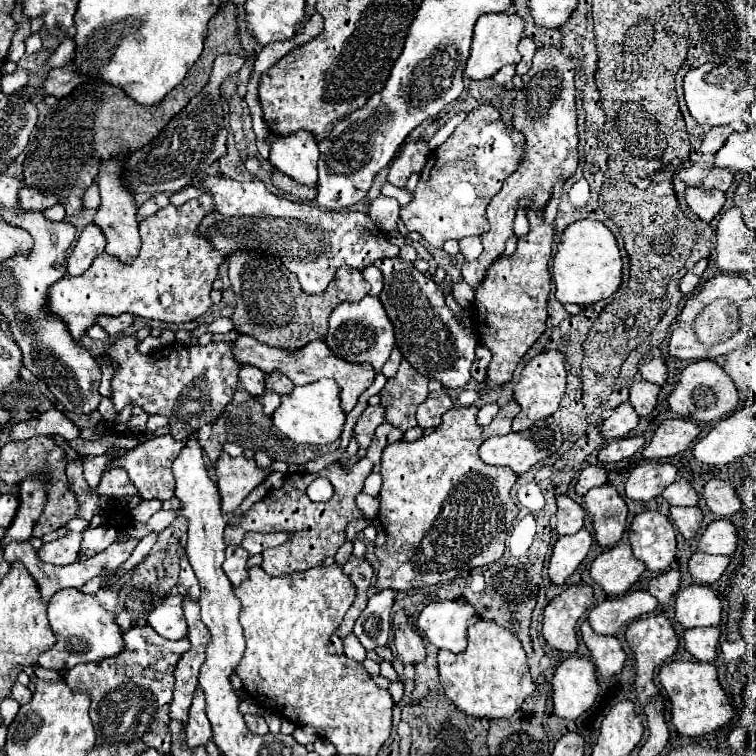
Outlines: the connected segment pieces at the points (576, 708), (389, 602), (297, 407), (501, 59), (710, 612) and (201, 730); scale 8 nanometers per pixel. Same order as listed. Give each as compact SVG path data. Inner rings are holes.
M586 657L564 659L552 677L554 713L562 719L578 719L594 705L598 695L598 681L594 665Z
M392 589L378 591L368 599L364 613L360 613L360 617L356 619L352 633L360 639L360 643L366 649L374 649L378 645L388 643L392 605L394 605L394 591Z
M320 379L310 385L294 387L292 393L282 395L282 403L272 413L272 421L276 429L280 429L288 439L294 443L312 443L312 445L326 445L340 437L344 425L344 411L340 409L338 385L332 379Z
M488 13L488 15L482 15L476 23L476 29L474 29L472 49L470 49L470 57L468 57L464 75L468 79L478 81L478 79L492 77L494 73L498 73L508 63L516 65L522 59L518 49L516 49L520 39L522 39L522 31L524 31L524 21L514 13Z
M690 585L682 589L676 597L676 621L684 629L708 627L708 623L718 625L722 607L716 593L704 585Z
M198 687L194 693L194 701L190 707L190 721L186 727L186 743L188 747L204 747L208 745L208 741L212 741L212 731L210 731L210 721L206 717L204 711L206 703L204 703L204 693Z

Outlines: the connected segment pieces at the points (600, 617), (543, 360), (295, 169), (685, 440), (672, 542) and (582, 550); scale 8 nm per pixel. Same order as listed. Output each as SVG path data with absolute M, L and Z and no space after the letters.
M648 591L606 599L588 611L588 623L598 635L618 635L624 625L656 609L656 599Z
M544 351L528 361L522 369L520 381L514 387L514 401L520 405L520 413L514 417L512 431L524 431L534 421L552 415L558 409L558 403L566 389L566 369L564 369L564 355L558 351Z
M298 131L288 137L268 135L272 145L270 163L302 185L316 185L318 181L318 143L312 133Z
M666 419L656 429L652 441L642 451L644 459L666 459L682 453L696 437L700 429L690 419Z
M644 511L634 517L628 531L634 557L644 561L648 571L664 573L676 555L676 533L668 517L658 511Z
M580 529L574 535L560 537L554 545L554 551L548 563L550 581L554 585L564 585L564 581L574 573L574 569L588 555L590 545L592 545L592 537L586 529Z

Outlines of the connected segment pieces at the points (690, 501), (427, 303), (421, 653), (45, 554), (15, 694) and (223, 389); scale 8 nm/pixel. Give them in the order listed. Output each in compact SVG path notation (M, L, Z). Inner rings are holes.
M678 479L672 485L668 485L662 497L670 505L696 505L698 503L698 493L692 489L692 485L686 479Z
M380 259L374 263L384 275L384 289L380 293L380 301L388 313L388 319L394 325L396 333L396 347L402 351L402 357L416 369L416 373L424 373L428 379L436 379L446 389L464 387L470 381L470 367L474 363L474 349L478 345L478 335L472 327L462 327L450 309L444 303L442 289L428 277L424 277L412 263L396 259Z
M398 611L392 619L394 625L394 645L398 651L398 659L402 665L418 665L426 657L422 635L410 625L408 615L404 611Z
M68 531L64 537L44 543L38 549L38 557L52 565L70 565L78 561L80 543L82 543L82 532Z
M14 683L14 687L12 687L12 699L16 699L20 705L24 705L30 697L32 697L32 693L30 693L28 687L24 687L20 683Z
M130 335L118 339L103 352L110 355L114 367L110 391L118 413L126 405L133 404L149 415L166 415L172 419L172 437L182 441L190 431L198 431L204 423L212 423L232 401L238 387L240 365L232 357L230 343L208 343L204 347L172 343L152 351L152 355L141 353L138 344L134 335Z

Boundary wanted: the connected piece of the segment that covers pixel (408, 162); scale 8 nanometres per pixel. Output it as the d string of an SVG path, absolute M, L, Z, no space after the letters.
M422 139L406 143L398 153L398 157L394 159L392 167L388 169L388 181L396 187L404 187L412 173L422 171L428 155L430 155L430 147Z

